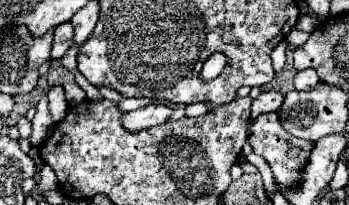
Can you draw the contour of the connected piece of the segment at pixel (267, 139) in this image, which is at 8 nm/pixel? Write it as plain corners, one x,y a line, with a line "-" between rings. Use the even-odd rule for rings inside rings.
263,114
253,120
249,144
253,146
253,152
263,156
273,176
283,186
297,186
301,177
301,166
305,166
305,158
309,156
309,150
313,148
311,142
293,138
279,122
277,114
-
291,146
297,146
301,152
297,158
289,158
287,152

